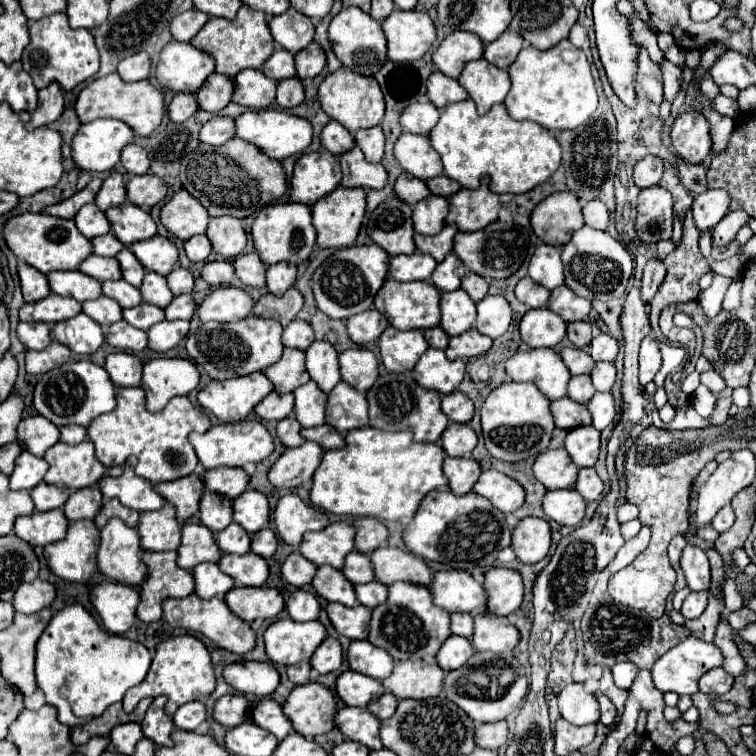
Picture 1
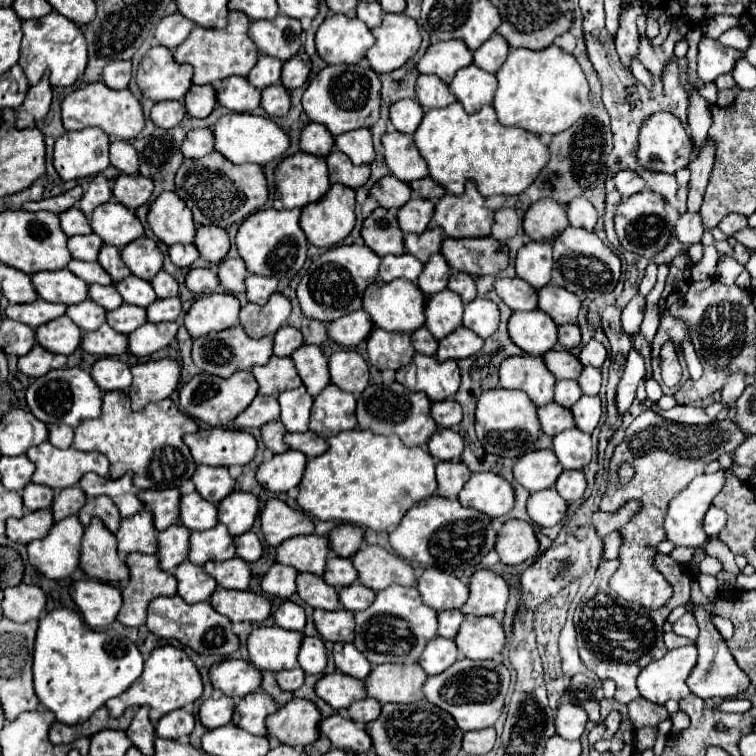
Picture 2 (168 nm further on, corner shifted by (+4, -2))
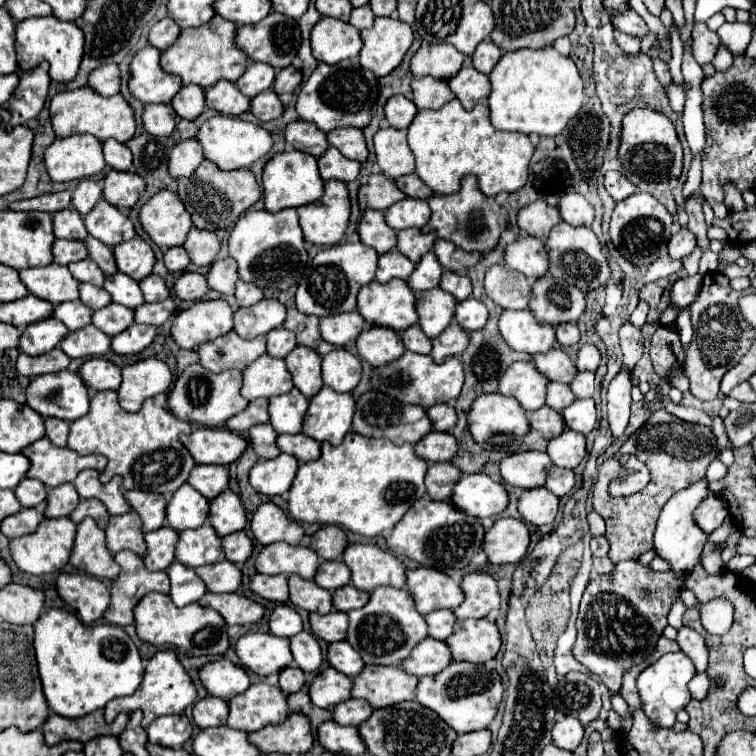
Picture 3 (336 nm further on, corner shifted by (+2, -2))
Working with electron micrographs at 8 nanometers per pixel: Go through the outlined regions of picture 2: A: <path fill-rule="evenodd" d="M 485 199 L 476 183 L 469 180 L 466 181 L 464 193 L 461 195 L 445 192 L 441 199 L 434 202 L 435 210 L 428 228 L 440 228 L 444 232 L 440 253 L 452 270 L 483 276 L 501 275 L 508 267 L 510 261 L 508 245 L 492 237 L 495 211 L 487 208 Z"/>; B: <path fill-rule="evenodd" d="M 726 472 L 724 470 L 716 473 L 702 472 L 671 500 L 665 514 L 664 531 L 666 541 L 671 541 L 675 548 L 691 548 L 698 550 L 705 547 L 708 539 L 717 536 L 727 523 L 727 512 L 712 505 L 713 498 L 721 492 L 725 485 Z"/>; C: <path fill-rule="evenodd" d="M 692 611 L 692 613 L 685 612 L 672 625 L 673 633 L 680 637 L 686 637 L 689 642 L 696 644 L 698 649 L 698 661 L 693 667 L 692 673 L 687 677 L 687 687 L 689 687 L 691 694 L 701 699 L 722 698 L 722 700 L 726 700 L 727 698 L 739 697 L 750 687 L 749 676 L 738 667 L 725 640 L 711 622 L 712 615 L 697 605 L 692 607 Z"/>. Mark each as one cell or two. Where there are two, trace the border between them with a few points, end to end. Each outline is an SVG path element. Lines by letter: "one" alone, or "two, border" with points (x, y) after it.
A: two, border (491, 236), (468, 237), (445, 237)
B: two, border (711, 503), (702, 518), (702, 527), (709, 538)
C: two, border (693, 613), (699, 629), (696, 644)

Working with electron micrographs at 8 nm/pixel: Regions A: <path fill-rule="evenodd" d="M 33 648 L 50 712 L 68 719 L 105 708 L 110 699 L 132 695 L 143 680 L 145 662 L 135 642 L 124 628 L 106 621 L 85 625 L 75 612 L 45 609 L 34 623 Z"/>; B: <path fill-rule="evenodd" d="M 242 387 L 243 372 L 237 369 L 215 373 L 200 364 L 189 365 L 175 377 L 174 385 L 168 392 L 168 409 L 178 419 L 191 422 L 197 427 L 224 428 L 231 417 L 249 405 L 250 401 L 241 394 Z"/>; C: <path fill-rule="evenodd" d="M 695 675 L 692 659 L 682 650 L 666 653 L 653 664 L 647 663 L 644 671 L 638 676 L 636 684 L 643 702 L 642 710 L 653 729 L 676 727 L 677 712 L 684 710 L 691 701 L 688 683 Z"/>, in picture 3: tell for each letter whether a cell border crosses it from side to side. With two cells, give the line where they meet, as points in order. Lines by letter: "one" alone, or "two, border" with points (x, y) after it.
A: one
B: one
C: one

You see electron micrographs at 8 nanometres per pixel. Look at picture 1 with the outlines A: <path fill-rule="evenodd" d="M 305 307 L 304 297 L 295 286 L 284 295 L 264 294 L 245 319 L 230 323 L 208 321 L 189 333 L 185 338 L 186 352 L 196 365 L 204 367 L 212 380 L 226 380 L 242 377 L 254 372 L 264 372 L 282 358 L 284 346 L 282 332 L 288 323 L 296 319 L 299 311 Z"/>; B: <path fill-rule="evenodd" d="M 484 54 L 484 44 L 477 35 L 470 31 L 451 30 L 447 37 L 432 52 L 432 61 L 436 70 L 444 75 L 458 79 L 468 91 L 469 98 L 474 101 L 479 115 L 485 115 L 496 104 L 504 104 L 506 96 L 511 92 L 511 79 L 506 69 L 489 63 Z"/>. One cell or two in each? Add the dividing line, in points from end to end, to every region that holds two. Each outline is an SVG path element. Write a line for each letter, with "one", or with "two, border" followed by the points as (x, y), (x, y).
A: two, border (252, 314), (263, 318), (272, 317), (283, 327)
B: two, border (482, 57), (471, 60), (462, 69), (458, 78)

